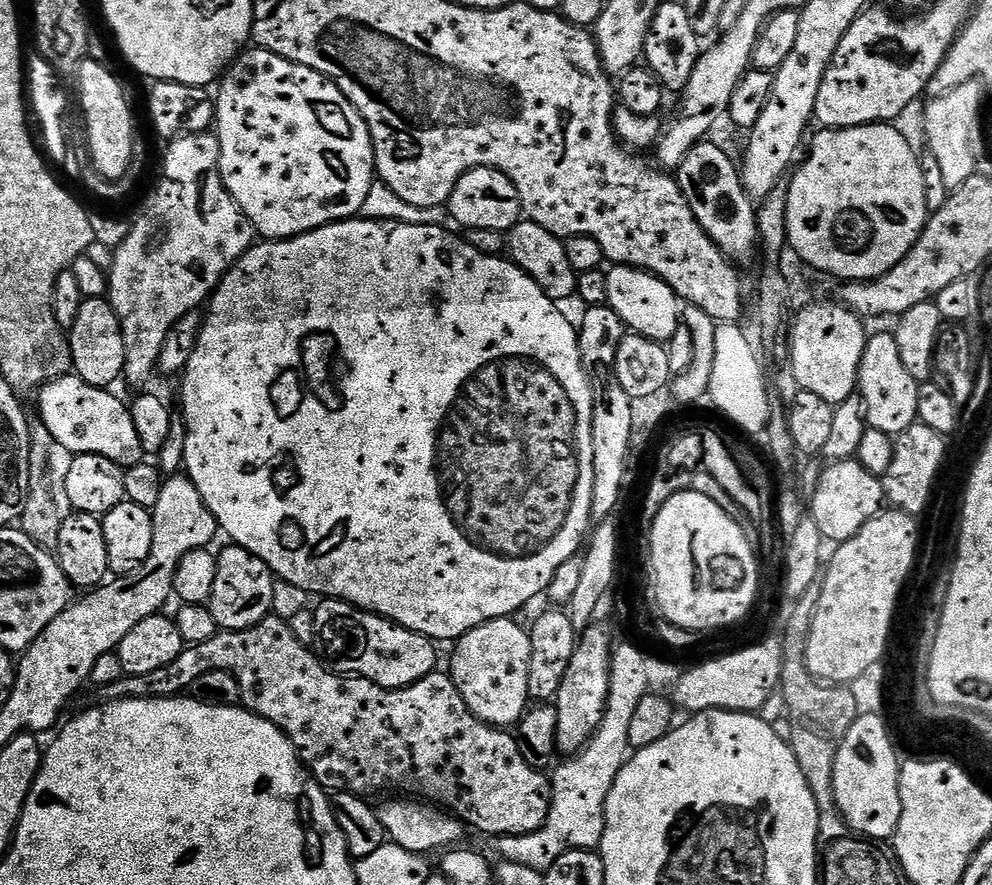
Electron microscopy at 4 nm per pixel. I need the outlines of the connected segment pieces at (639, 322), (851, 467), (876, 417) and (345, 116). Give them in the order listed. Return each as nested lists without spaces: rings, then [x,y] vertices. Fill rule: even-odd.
[[[624,264],[609,267],[607,273],[607,307],[615,310],[629,333],[667,342],[681,327],[682,301],[674,294],[674,290],[670,290],[670,286],[666,286],[666,282],[662,282],[662,278],[640,268],[627,268]]]
[[[855,458],[837,460],[823,469],[814,496],[810,500],[810,515],[817,523],[823,539],[833,544],[842,544],[854,538],[866,522],[879,516],[885,507],[886,497],[881,477],[870,474]]]
[[[891,331],[876,332],[873,336],[871,333],[865,339],[856,387],[864,404],[867,427],[882,430],[887,436],[895,438],[901,436],[911,424],[917,423],[920,384],[910,378],[902,357],[898,355],[898,342]]]
[[[252,46],[240,52],[227,71],[223,73],[219,86],[220,89],[216,88],[214,92],[216,106],[214,135],[220,141],[220,177],[226,190],[234,198],[236,207],[243,212],[244,219],[252,223],[253,228],[265,241],[289,240],[295,236],[318,230],[327,224],[336,224],[340,220],[350,220],[360,216],[362,202],[366,202],[366,194],[370,194],[370,186],[377,179],[376,159],[366,122],[358,114],[358,110],[354,110],[354,106],[344,97],[342,90],[338,90],[338,86],[334,86],[334,82],[330,82],[322,74],[301,64],[290,62],[270,50]]]

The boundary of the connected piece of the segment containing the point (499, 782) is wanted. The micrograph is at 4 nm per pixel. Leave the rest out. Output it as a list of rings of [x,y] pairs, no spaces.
[[[269,614],[262,622],[258,622],[254,626],[250,626],[246,630],[234,630],[233,632],[227,630],[217,631],[214,638],[210,638],[210,642],[202,642],[201,644],[189,644],[182,650],[182,654],[178,654],[178,658],[174,658],[174,662],[169,662],[167,666],[160,667],[159,670],[153,670],[150,674],[138,674],[137,676],[123,676],[118,682],[114,682],[109,686],[109,688],[103,689],[102,696],[105,701],[111,702],[113,700],[170,700],[176,697],[179,697],[181,694],[187,693],[192,687],[194,678],[202,678],[202,674],[206,674],[210,670],[222,670],[223,672],[230,673],[234,679],[238,682],[238,690],[240,691],[240,704],[243,707],[247,708],[248,711],[253,712],[255,716],[261,716],[270,721],[274,726],[278,726],[278,730],[282,730],[286,734],[286,738],[294,746],[294,750],[299,754],[301,762],[304,763],[304,767],[311,772],[313,778],[319,782],[321,788],[327,790],[329,793],[335,794],[338,792],[349,792],[355,796],[362,796],[365,798],[373,798],[379,792],[392,792],[388,794],[395,794],[400,798],[411,798],[416,802],[427,802],[429,805],[435,806],[445,812],[451,812],[456,819],[464,823],[469,829],[477,828],[480,832],[485,832],[486,835],[492,836],[491,838],[499,838],[502,836],[521,836],[522,834],[530,834],[534,830],[538,830],[546,822],[546,814],[550,810],[550,802],[552,801],[552,786],[549,780],[549,777],[545,775],[541,769],[530,766],[526,762],[526,758],[522,758],[522,750],[518,750],[518,742],[516,741],[515,735],[511,731],[505,730],[503,728],[497,728],[494,724],[488,724],[484,720],[479,720],[479,718],[468,709],[466,702],[462,698],[462,694],[458,690],[458,686],[453,682],[451,675],[447,671],[437,670],[429,674],[426,678],[422,678],[418,682],[414,682],[410,686],[405,688],[383,688],[378,686],[374,682],[369,680],[363,680],[361,676],[349,676],[347,674],[337,674],[332,671],[331,667],[311,647],[303,645],[302,642],[294,636],[288,625],[288,621],[278,618],[277,616]]]

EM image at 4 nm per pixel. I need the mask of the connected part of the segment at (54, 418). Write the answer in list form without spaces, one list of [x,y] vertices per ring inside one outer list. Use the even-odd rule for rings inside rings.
[[[75,374],[60,376],[39,389],[40,412],[38,419],[46,426],[52,435],[53,445],[57,449],[65,448],[72,456],[101,456],[110,462],[120,465],[121,469],[129,468],[135,464],[143,464],[146,453],[142,442],[138,439],[138,430],[134,427],[131,407],[123,404],[108,388],[90,386],[82,382],[82,378]]]

